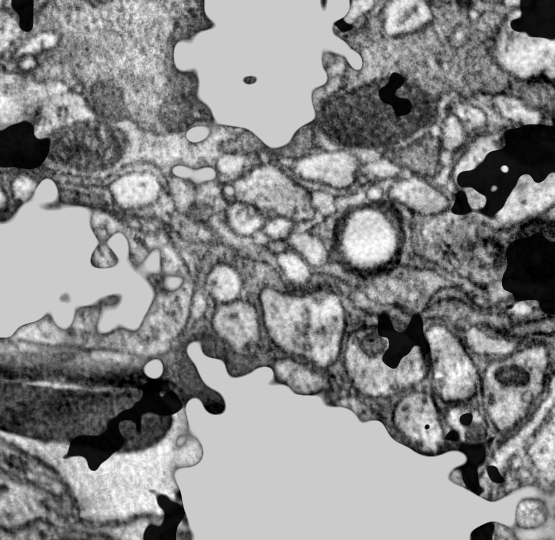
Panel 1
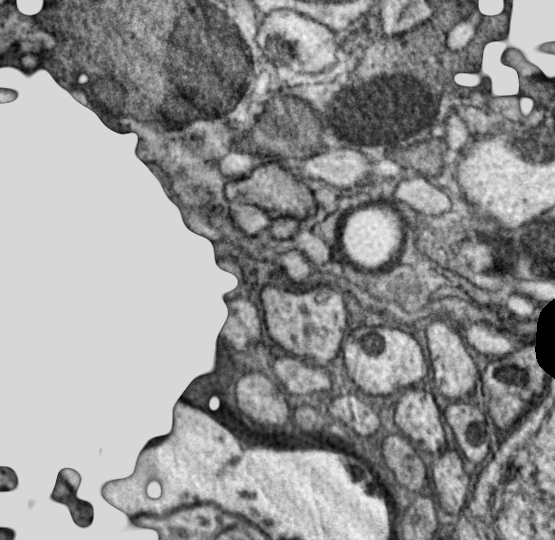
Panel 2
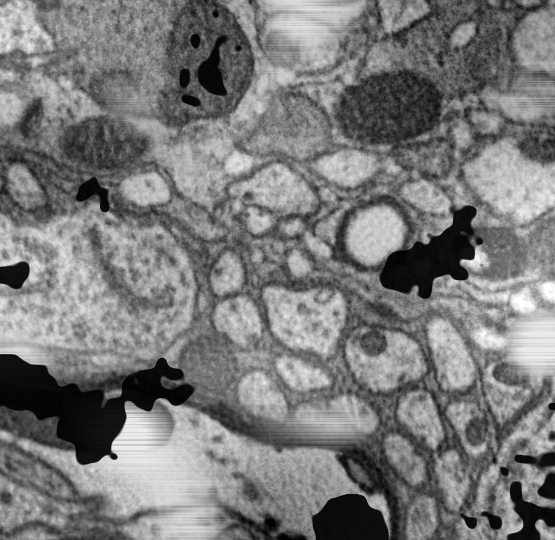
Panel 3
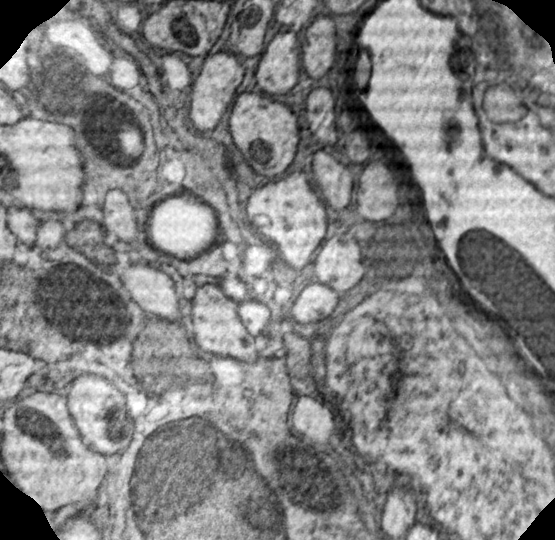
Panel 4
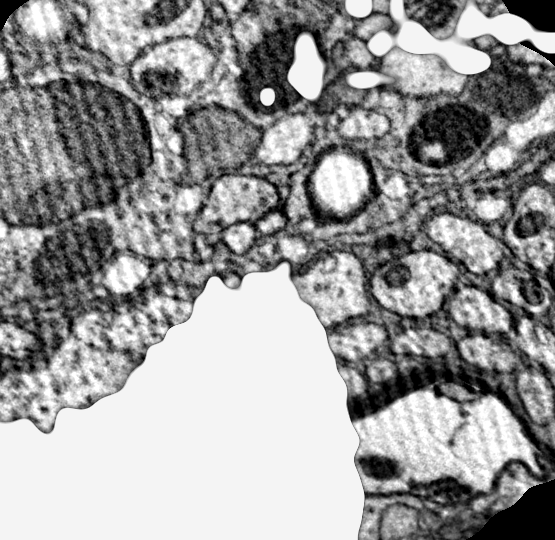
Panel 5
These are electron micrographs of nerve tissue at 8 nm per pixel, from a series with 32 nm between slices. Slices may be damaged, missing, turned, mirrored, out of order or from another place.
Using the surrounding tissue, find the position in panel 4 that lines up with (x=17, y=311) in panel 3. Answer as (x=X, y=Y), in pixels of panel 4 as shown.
(x=491, y=425)

